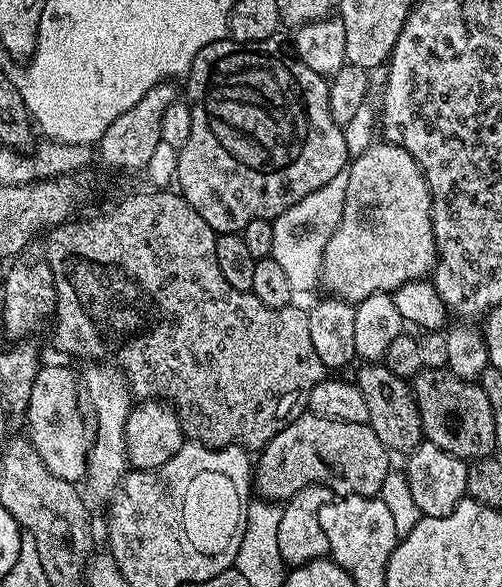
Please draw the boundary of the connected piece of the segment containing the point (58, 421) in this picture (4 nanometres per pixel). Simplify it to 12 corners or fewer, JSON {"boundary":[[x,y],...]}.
{"boundary":[[42,364],[27,438],[47,471],[86,476],[91,437],[76,377]]}

